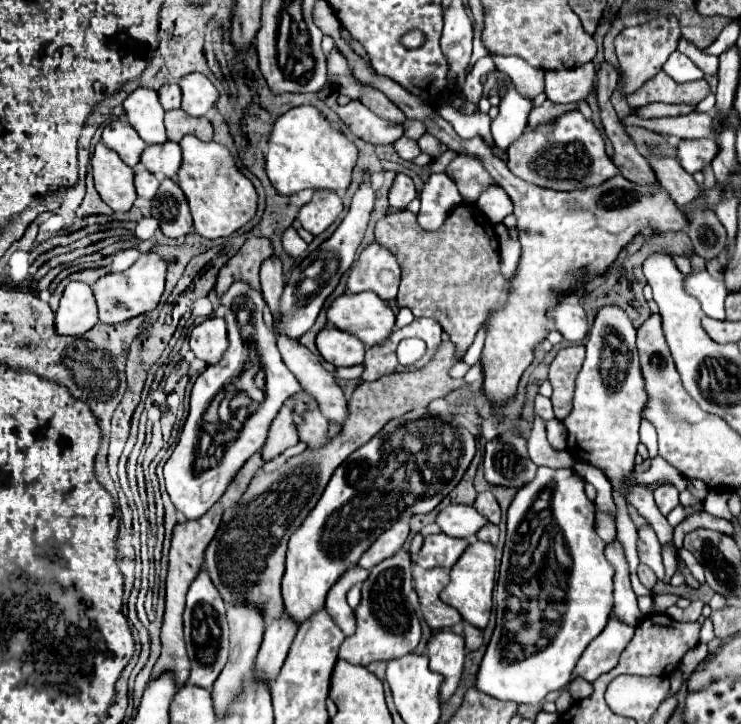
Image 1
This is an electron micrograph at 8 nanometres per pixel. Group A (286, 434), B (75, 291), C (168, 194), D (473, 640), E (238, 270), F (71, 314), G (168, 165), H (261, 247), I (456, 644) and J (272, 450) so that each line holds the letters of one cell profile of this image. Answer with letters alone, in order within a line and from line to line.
A J
B F
C
D
E H
G
I

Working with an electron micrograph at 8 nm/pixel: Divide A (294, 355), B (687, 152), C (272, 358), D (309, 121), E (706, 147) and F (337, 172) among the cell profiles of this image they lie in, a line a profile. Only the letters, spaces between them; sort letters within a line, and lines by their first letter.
A
B E
C
D F

